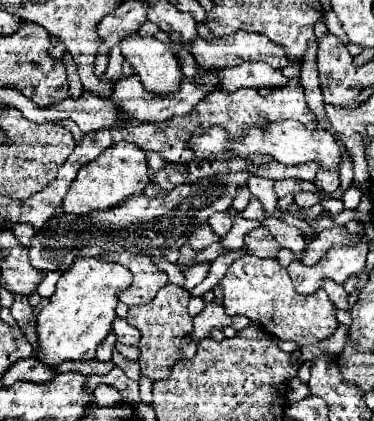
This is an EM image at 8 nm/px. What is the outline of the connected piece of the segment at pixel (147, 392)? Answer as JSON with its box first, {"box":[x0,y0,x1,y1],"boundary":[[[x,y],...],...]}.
{"box":[139,375,152,403],"boundary":[[[142,375],[139,379],[139,394],[140,399],[144,403],[152,403],[152,381],[146,376]]]}

